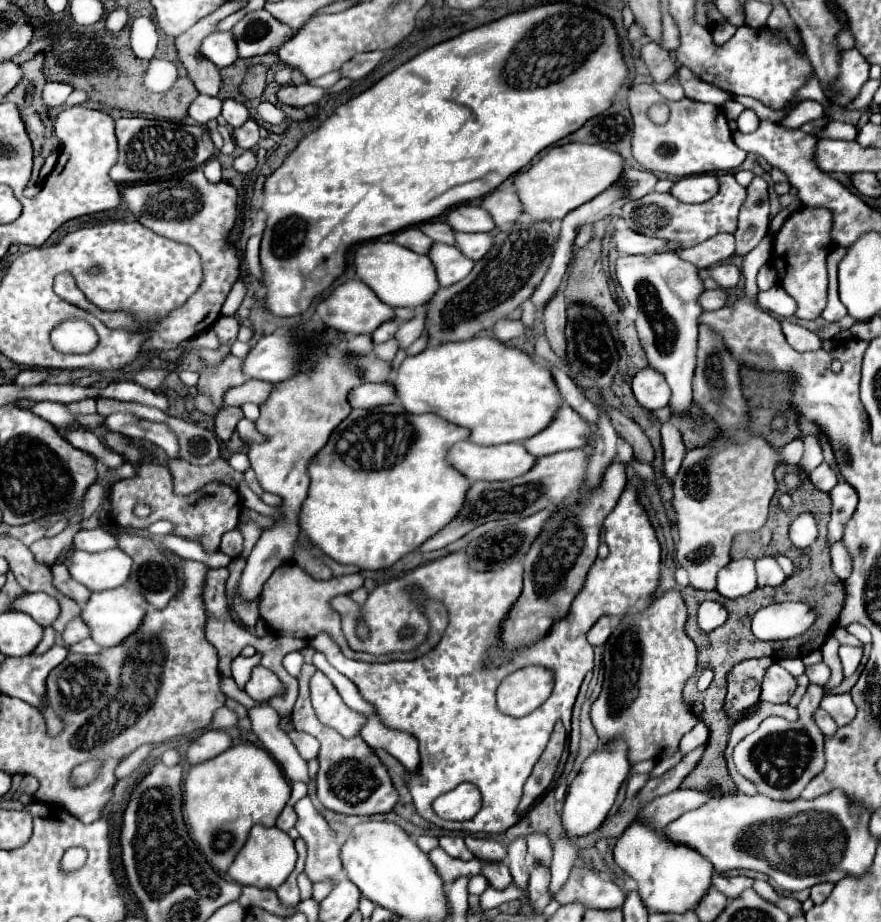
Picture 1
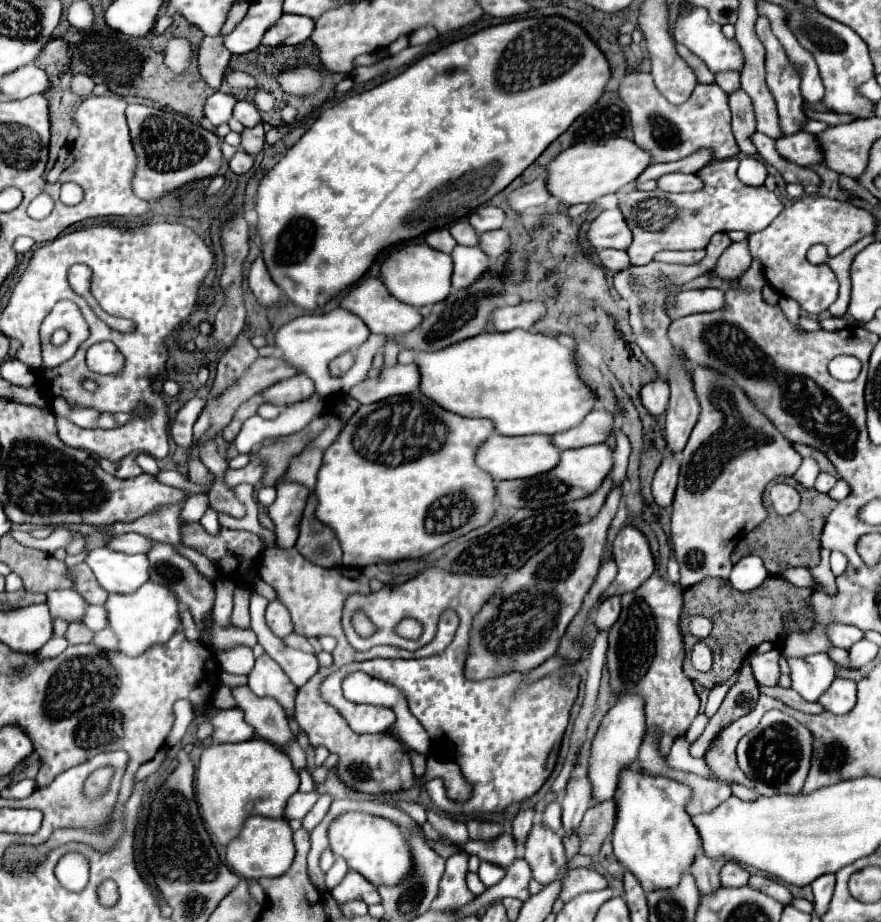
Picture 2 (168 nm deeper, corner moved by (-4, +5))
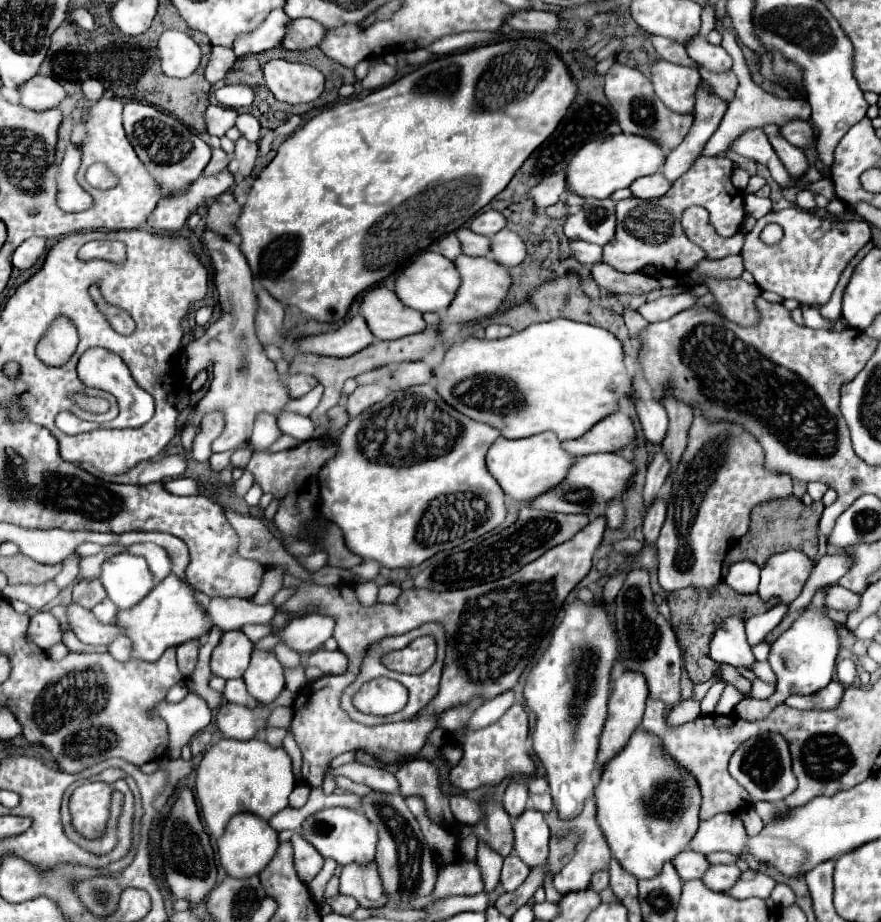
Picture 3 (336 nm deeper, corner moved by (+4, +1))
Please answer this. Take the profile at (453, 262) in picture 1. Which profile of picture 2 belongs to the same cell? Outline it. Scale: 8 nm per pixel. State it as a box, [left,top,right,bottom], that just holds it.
[450,245,488,289]

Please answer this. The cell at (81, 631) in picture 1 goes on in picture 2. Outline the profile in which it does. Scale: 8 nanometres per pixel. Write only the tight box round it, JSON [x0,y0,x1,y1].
[82,605,106,631]

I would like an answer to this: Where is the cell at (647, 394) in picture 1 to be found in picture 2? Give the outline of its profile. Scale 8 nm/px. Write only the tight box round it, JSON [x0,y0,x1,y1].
[642,379,670,417]

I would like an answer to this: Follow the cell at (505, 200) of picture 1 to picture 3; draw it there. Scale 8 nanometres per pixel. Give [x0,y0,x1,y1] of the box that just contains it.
[530,173,568,207]

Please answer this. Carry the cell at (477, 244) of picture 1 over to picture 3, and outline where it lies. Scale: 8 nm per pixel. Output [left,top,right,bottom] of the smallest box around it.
[492,229,528,267]

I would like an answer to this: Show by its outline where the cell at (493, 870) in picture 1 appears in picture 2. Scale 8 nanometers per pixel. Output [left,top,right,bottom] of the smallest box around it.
[462,833,516,869]

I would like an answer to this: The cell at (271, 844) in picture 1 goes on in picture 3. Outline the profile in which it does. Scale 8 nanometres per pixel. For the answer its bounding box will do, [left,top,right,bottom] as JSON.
[218,813,278,877]

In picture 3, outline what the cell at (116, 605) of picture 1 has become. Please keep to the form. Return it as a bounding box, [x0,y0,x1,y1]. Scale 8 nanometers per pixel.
[116,575,214,661]

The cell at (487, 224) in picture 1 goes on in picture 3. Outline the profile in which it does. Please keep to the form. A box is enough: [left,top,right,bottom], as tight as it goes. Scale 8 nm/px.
[470,211,506,237]

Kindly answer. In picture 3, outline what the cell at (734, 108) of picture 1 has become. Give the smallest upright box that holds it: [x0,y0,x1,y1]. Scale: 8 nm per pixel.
[686,37,732,71]

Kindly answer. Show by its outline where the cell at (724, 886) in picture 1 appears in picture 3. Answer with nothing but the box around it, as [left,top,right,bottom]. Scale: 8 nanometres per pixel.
[702,865,740,891]

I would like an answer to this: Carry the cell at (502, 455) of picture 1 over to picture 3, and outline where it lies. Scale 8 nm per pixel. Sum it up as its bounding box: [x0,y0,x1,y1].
[486,431,576,505]

